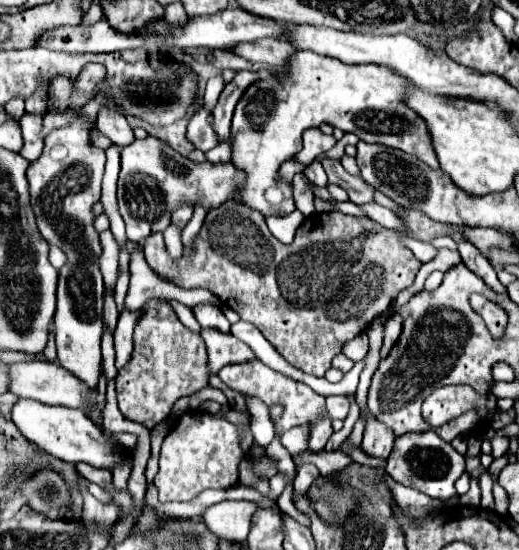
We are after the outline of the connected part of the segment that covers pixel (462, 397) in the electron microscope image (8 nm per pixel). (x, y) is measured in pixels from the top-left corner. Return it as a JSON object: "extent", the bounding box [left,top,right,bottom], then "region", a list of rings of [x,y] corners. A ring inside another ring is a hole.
{"extent":[422,385,496,426],"region":[[[446,385],[424,400],[422,416],[430,426],[442,426],[474,408],[486,422],[496,412],[496,398],[492,394],[478,396],[468,385]]]}

